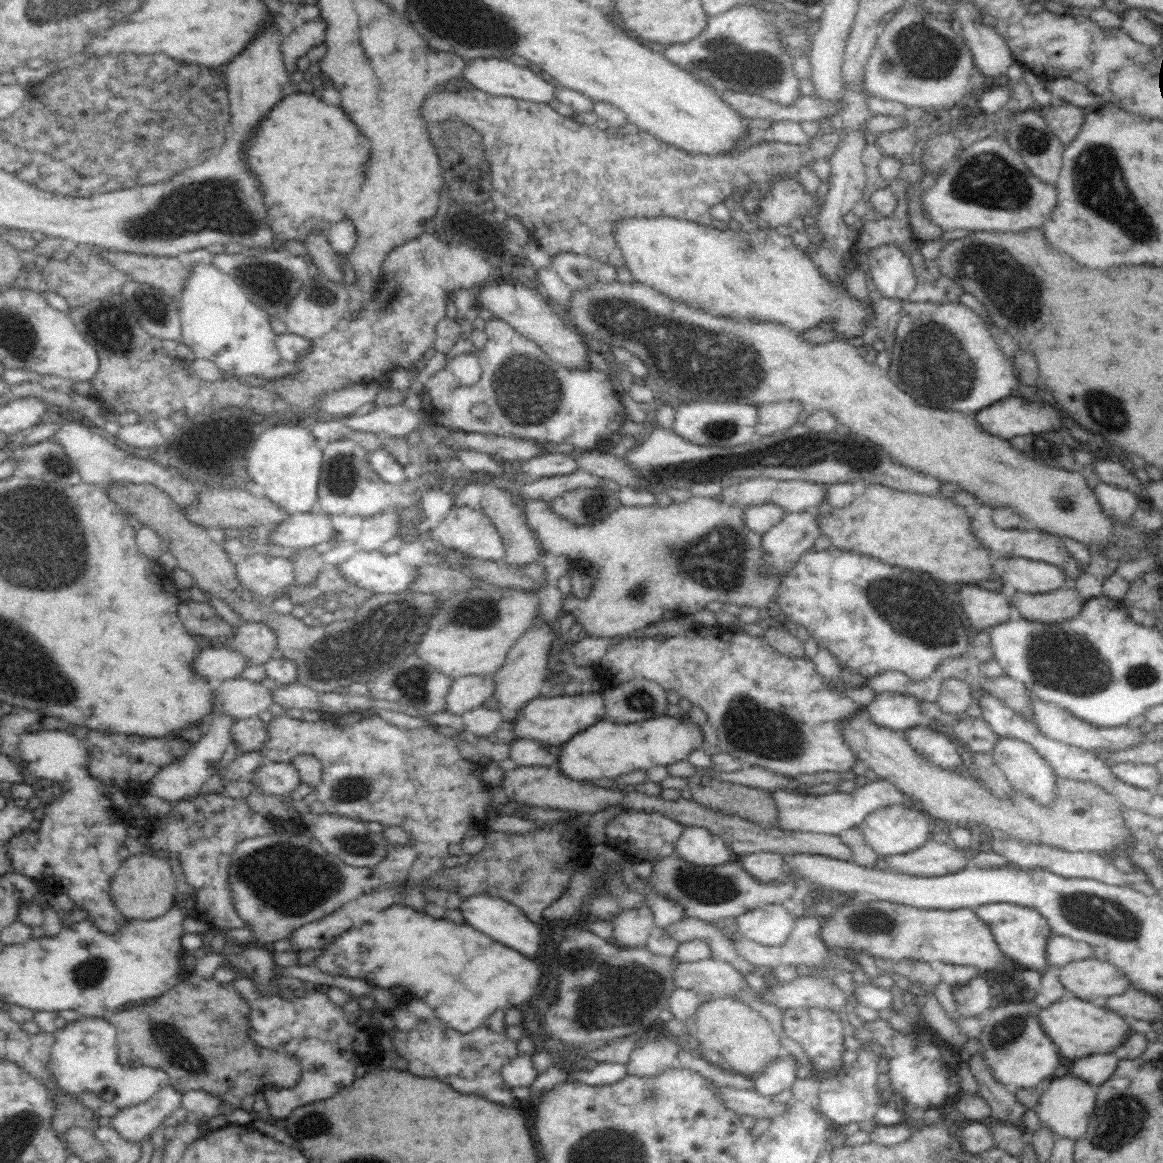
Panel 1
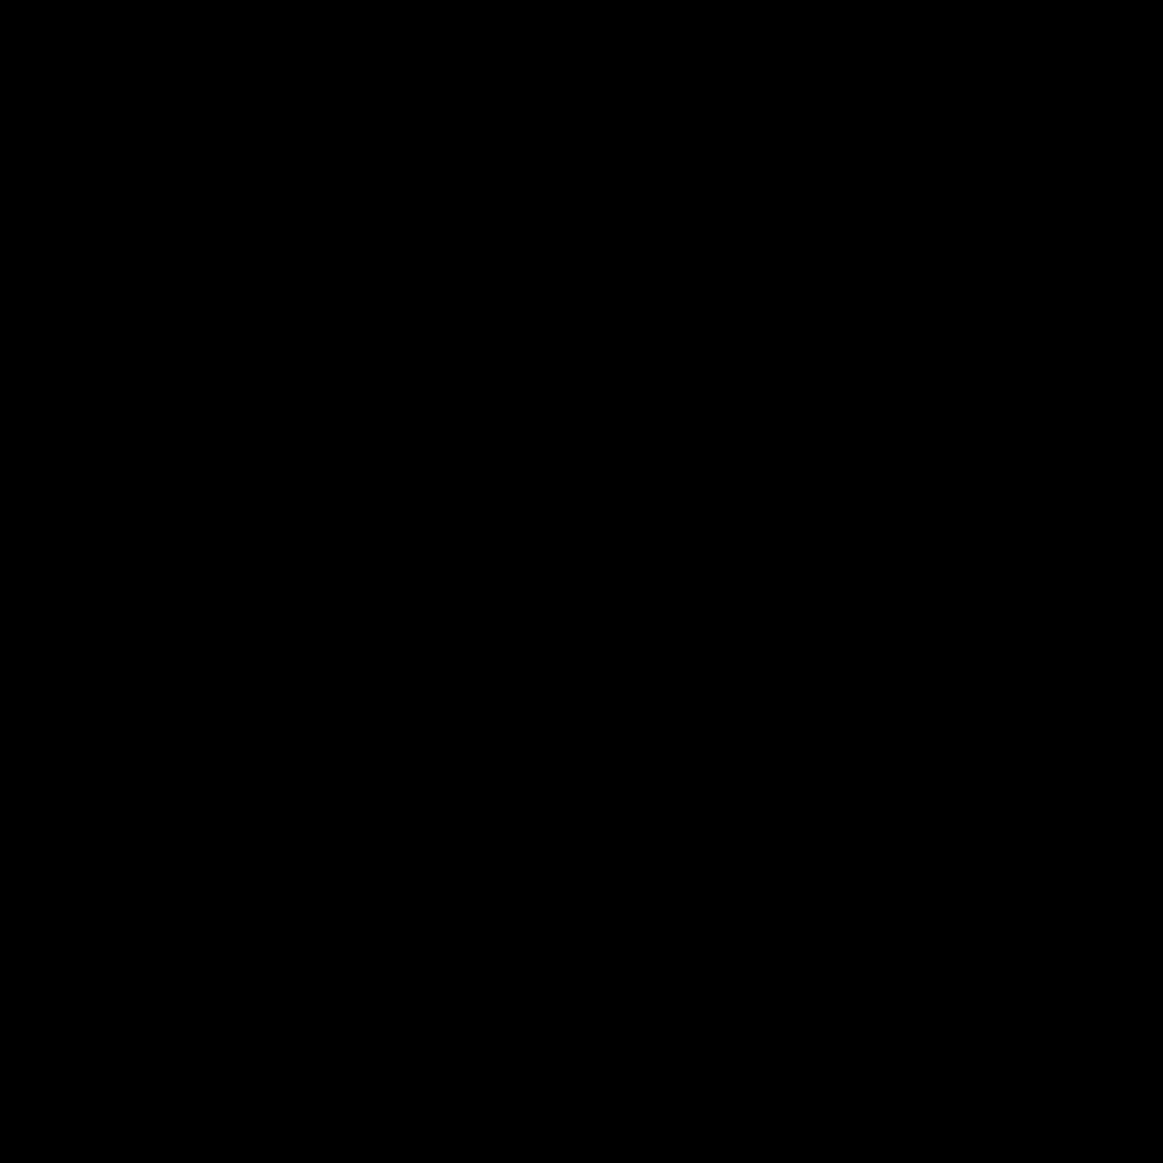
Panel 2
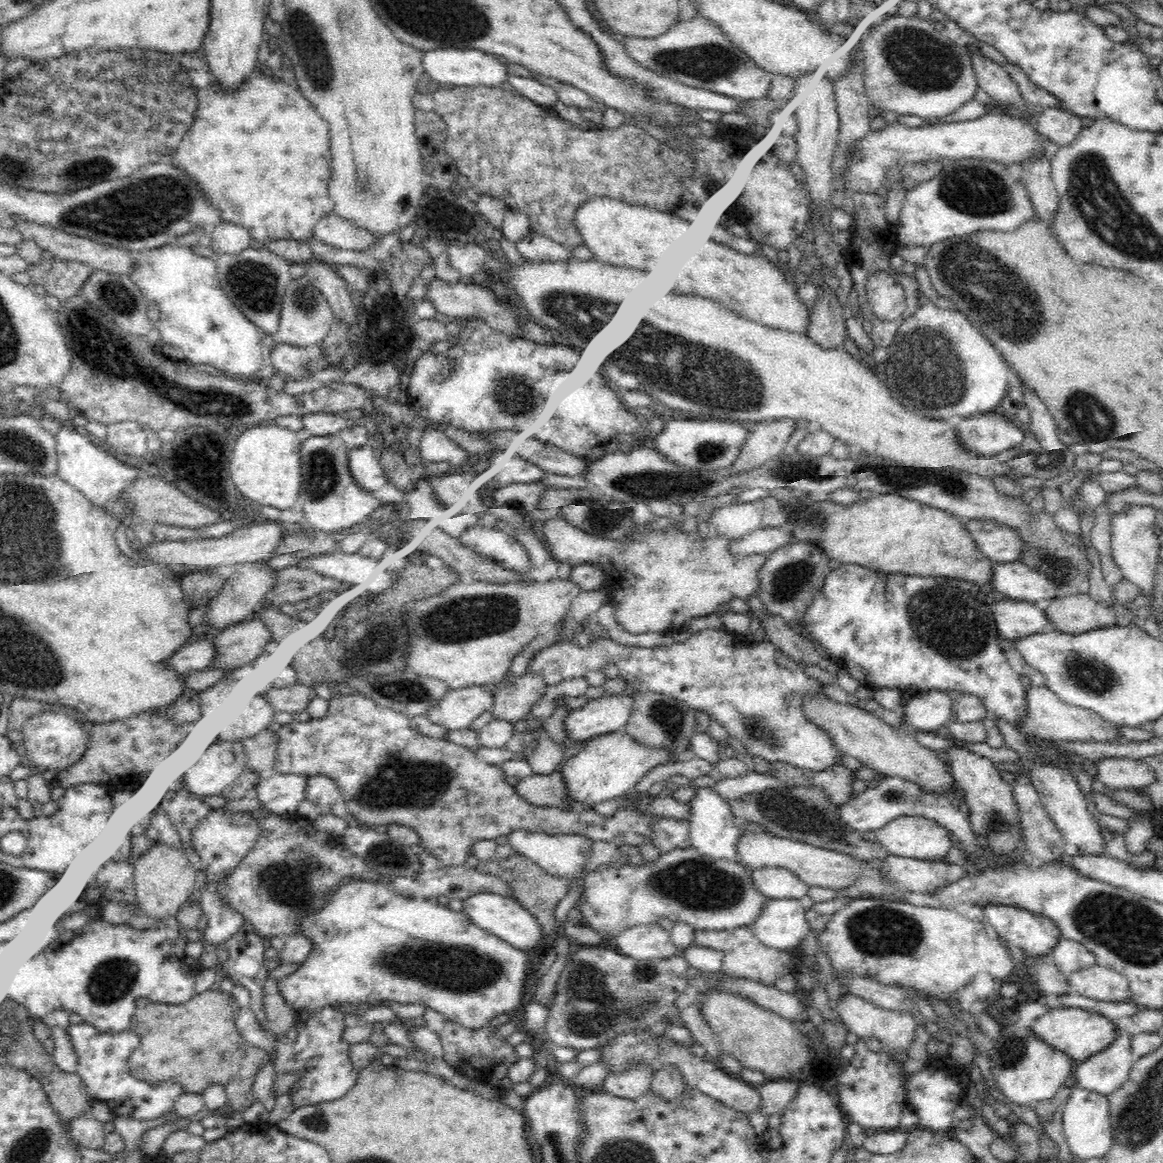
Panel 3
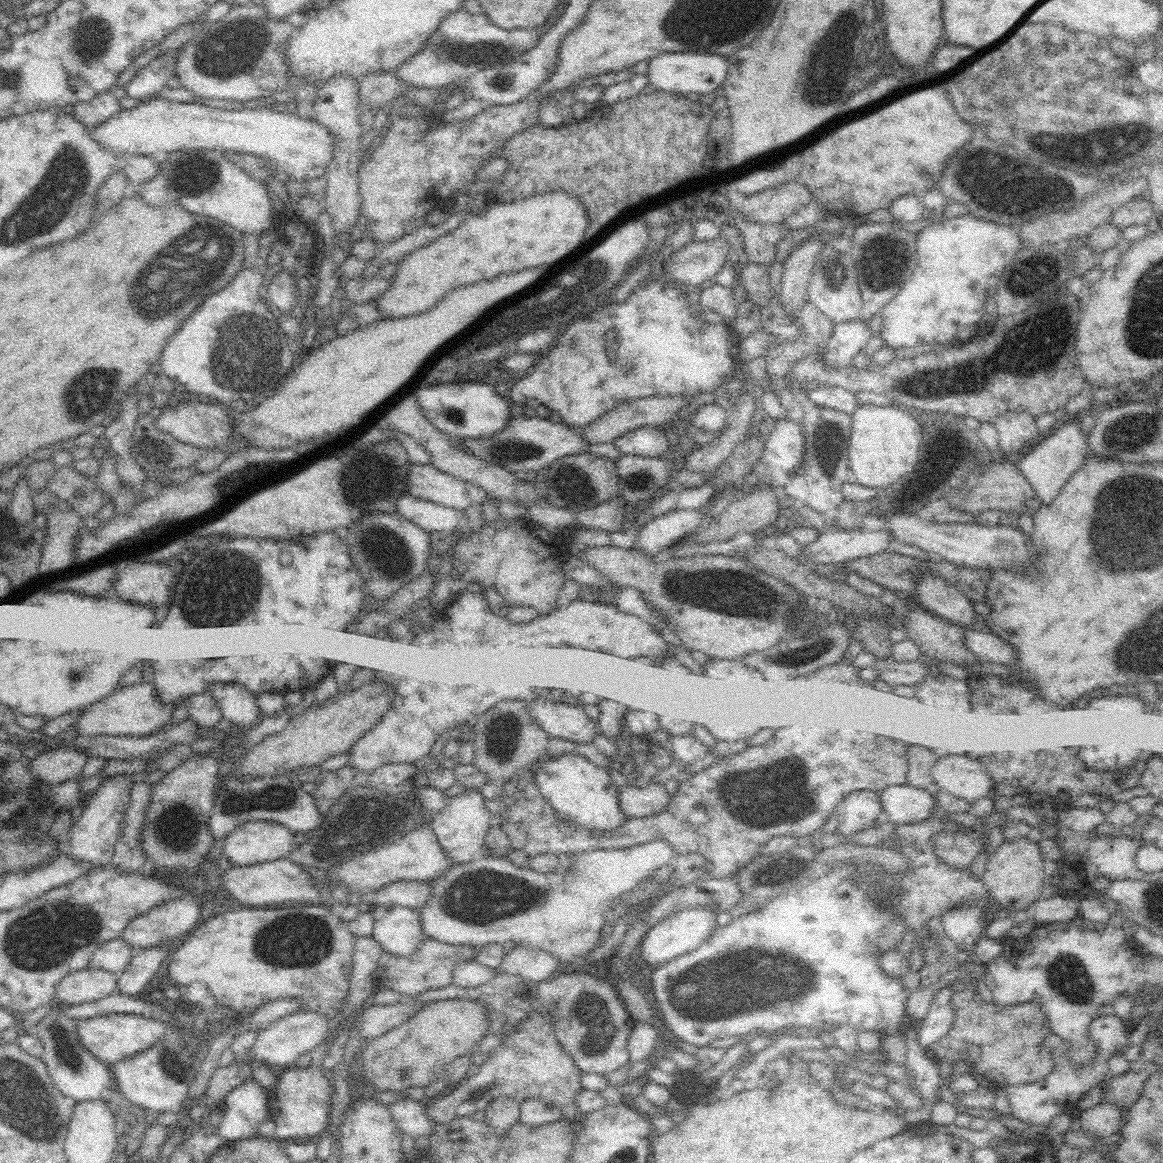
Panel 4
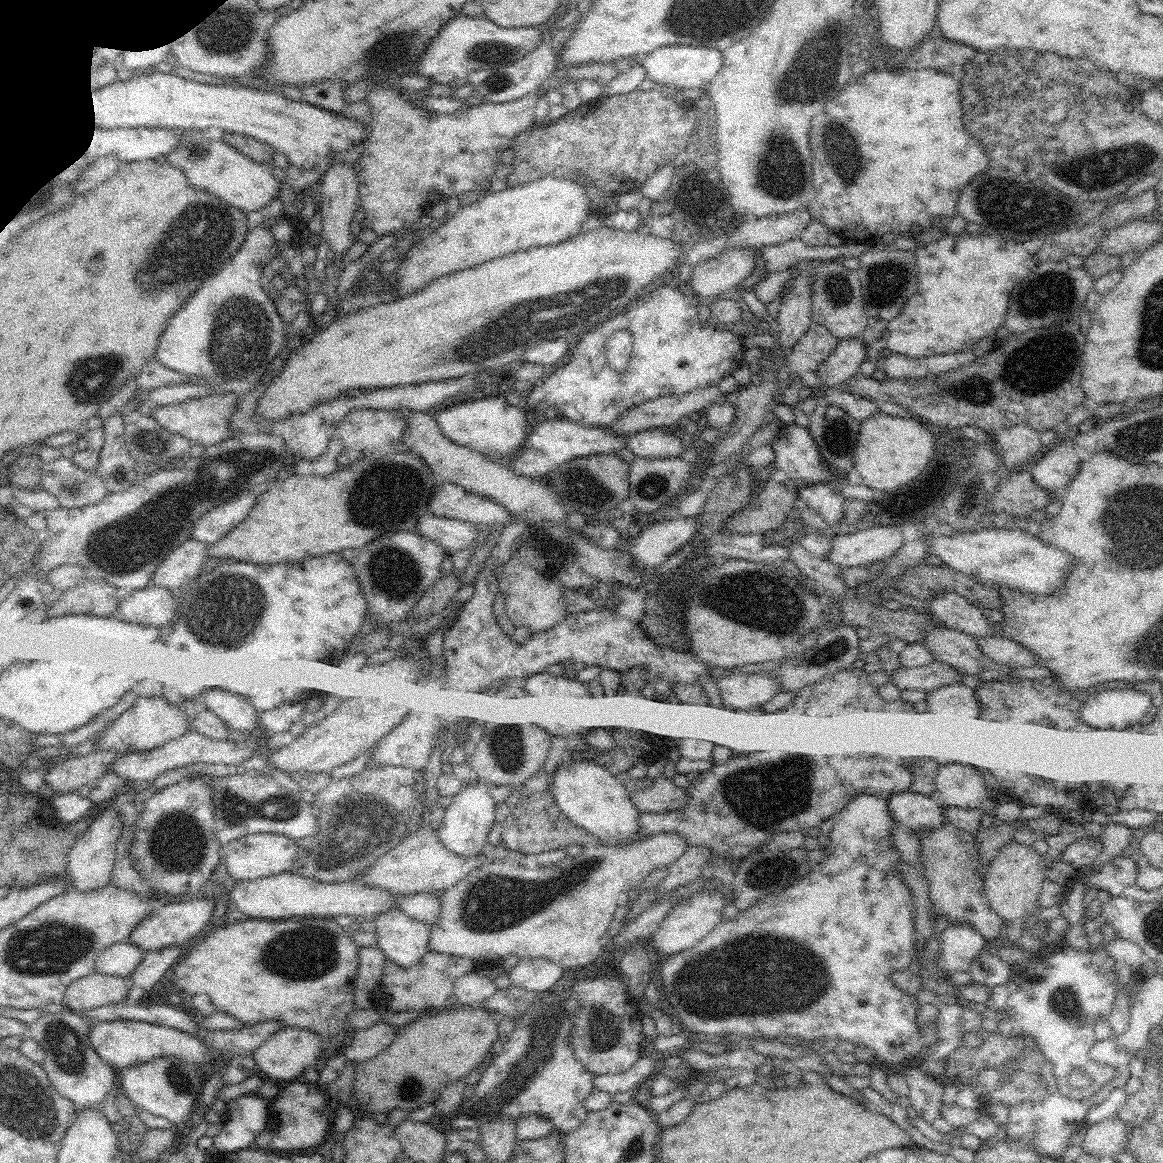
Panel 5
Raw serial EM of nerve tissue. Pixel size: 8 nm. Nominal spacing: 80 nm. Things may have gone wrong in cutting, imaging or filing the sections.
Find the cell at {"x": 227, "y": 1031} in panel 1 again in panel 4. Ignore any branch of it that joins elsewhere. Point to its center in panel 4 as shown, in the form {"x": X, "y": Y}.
{"x": 1000, "y": 1048}

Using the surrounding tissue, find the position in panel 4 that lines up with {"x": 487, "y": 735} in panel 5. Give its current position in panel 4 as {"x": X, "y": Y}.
{"x": 482, "y": 734}

